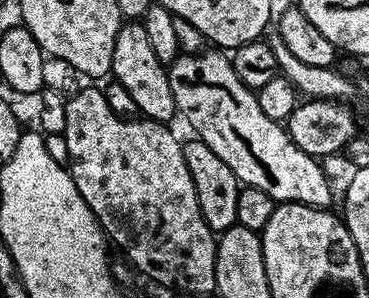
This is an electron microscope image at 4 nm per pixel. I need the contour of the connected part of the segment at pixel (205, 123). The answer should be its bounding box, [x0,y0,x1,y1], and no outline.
[168,48,334,208]

